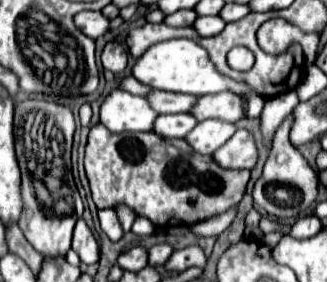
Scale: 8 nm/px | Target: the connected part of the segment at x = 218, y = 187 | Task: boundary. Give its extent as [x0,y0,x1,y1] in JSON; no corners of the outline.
[85,123,249,227]

